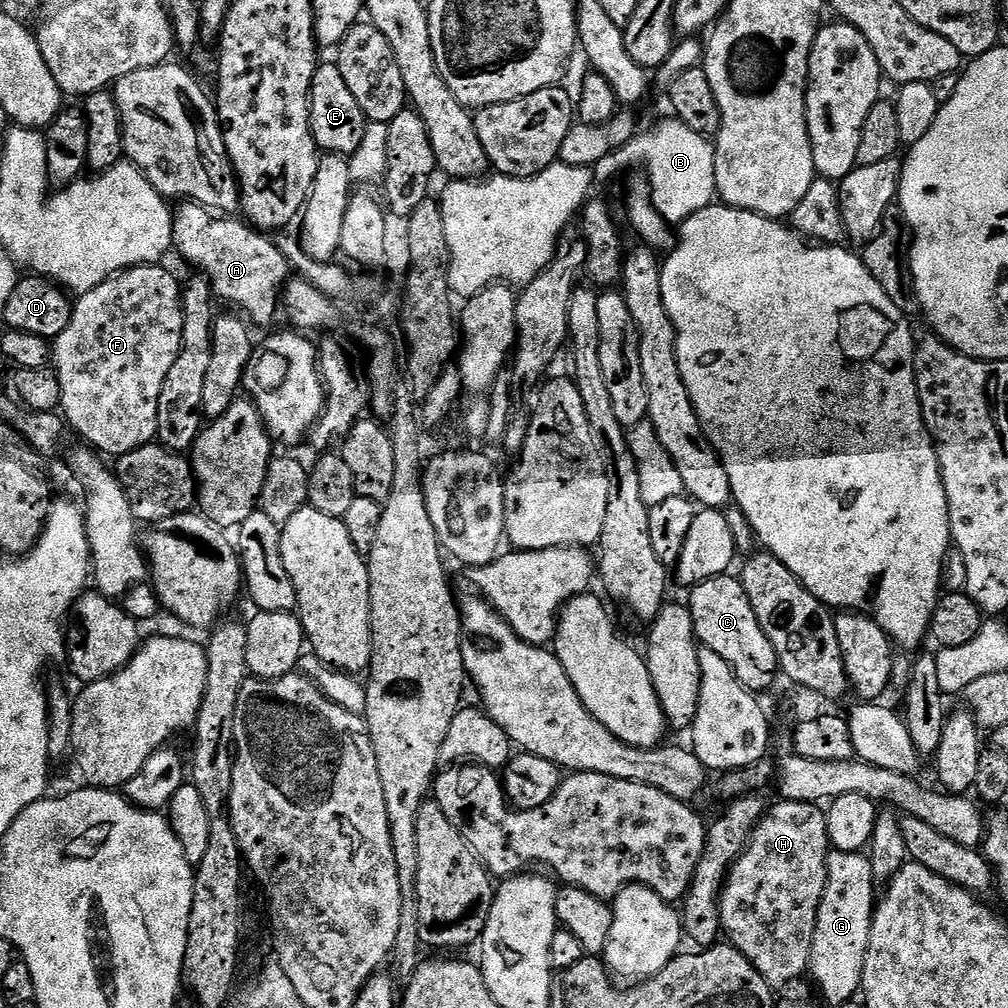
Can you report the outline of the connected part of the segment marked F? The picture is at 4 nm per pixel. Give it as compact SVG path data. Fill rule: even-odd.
M142 264L139 268L128 268L119 276L111 276L109 280L102 282L94 290L83 293L75 301L70 326L66 326L66 330L62 330L62 334L57 336L52 344L52 364L58 374L58 382L62 386L60 408L67 427L71 431L73 428L84 439L84 442L87 442L95 451L108 458L119 458L130 450L138 450L144 444L153 443L157 439L158 398L162 398L162 386L166 382L166 374L170 374L170 366L174 366L182 348L183 325L184 311L182 310L181 281L176 281L175 274L167 272L164 266L160 264Z

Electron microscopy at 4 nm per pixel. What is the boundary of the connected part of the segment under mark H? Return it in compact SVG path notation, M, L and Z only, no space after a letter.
M781 799L767 809L745 846L743 854L728 870L728 881L720 894L720 927L727 943L737 948L766 978L774 990L792 984L810 968L812 939L818 918L818 906L826 888L828 869L828 817L823 807L804 800Z

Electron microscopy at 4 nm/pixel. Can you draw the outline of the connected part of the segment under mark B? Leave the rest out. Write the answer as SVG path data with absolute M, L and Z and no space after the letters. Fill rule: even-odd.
M669 116L646 132L641 131L620 149L598 161L593 169L593 179L606 182L612 176L632 164L646 162L646 179L651 186L655 208L671 225L679 225L698 210L711 207L715 201L714 178L715 145L709 137L698 134L675 116Z

